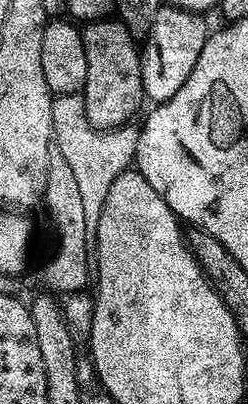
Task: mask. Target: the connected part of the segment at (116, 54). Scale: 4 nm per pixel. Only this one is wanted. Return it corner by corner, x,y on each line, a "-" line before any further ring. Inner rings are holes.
119,20
89,22
83,27
82,37
86,48
86,84
82,91
86,120
90,120
95,130
116,130
131,123
136,109
146,102
140,67
141,47

